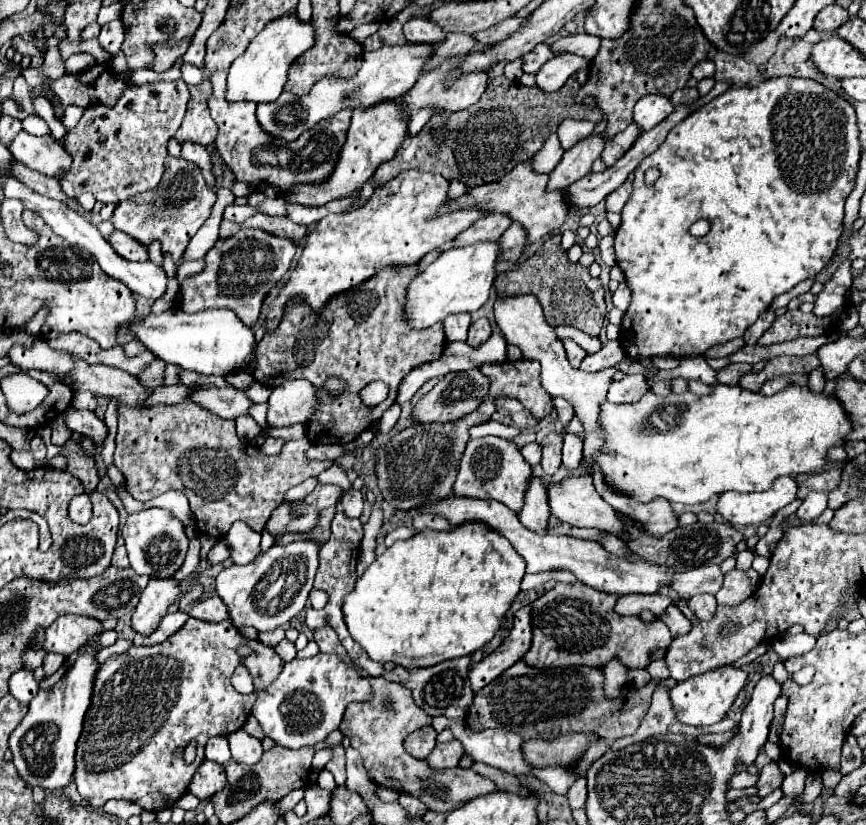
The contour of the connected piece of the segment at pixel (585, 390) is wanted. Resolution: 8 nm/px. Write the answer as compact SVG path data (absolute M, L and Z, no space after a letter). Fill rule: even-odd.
M532 294L526 296L514 296L514 298L498 298L494 304L494 314L496 322L506 336L508 344L516 344L522 348L524 358L528 360L538 360L542 364L542 386L550 396L560 396L568 400L574 406L574 412L578 420L584 426L584 458L594 458L598 450L602 450L602 442L606 442L602 434L602 426L598 426L598 410L602 402L606 400L606 392L612 384L612 376L616 374L614 368L606 368L602 372L584 372L584 370L574 370L566 358L562 342L556 338L554 328L546 324L542 308L538 300Z

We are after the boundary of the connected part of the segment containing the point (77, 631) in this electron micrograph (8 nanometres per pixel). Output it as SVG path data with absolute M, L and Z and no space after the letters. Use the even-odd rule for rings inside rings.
M62 616L50 628L46 628L44 650L52 650L52 652L60 652L64 656L70 656L92 634L98 634L102 630L115 629L117 624L117 618L108 618L101 622L96 618L84 618L84 616Z

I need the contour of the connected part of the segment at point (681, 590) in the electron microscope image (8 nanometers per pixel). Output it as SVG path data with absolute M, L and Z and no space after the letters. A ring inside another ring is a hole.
M706 566L684 574L674 572L670 588L688 600L698 592L716 594L722 588L722 580L724 580L724 574L720 572L720 566Z

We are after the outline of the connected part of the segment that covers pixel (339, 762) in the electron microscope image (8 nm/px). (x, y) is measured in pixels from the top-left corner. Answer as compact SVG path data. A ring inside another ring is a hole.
M336 744L336 746L326 746L326 750L332 752L332 760L326 764L326 768L334 774L338 784L346 782L346 774L344 774L344 746Z

